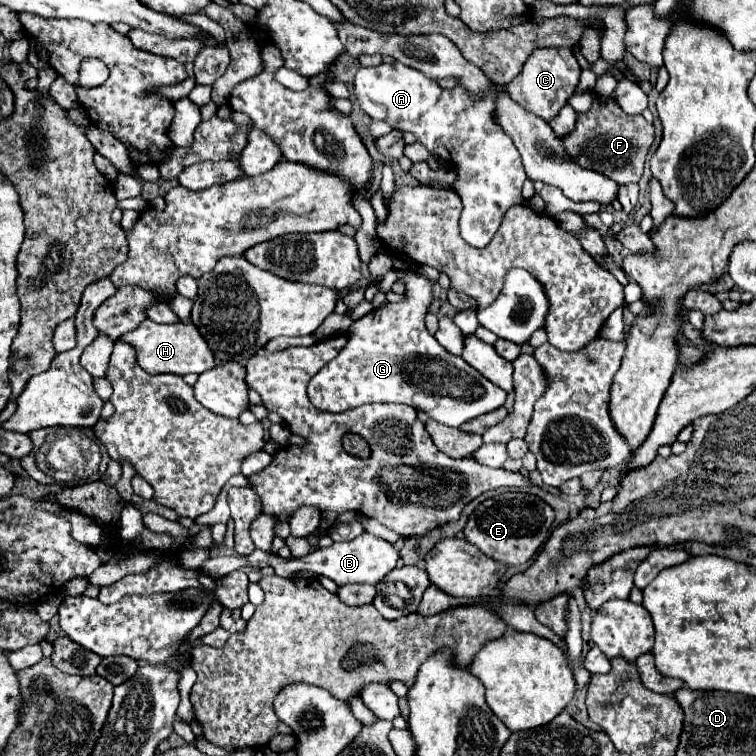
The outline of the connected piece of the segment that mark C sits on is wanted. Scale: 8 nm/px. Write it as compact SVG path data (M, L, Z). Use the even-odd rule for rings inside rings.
M539 48L525 62L525 68L517 76L517 80L513 80L507 86L507 92L527 112L533 112L543 120L551 120L567 104L567 98L573 96L577 84L579 84L579 72L575 72L575 56L571 50Z

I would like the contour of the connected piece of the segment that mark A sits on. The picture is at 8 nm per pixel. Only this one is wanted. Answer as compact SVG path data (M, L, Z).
M395 62L361 68L353 80L353 92L361 110L373 120L383 120L395 130L415 134L417 142L433 156L437 154L455 166L457 178L453 190L463 202L459 218L461 238L473 248L485 248L495 236L501 216L505 216L511 206L523 202L521 186L527 178L513 140L509 140L493 120L493 100L497 100L497 96L485 92L485 96L475 98L461 86L445 90L423 72Z

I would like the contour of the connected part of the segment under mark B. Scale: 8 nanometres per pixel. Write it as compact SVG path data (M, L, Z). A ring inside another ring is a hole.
M363 532L361 536L357 536L351 542L335 542L333 546L317 548L317 550L313 550L311 554L307 554L303 558L289 558L289 560L285 560L281 556L271 556L271 554L255 548L249 554L247 562L251 566L273 566L275 574L285 576L285 578L291 572L295 572L295 570L311 570L315 574L331 578L337 586L345 586L345 584L371 584L371 586L375 586L377 582L381 582L397 566L399 554L397 554L397 550L389 542L385 542L385 540L381 540L381 538L373 536L373 534Z

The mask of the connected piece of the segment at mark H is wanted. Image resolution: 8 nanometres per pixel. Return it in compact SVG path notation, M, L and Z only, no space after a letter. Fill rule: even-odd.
M143 320L133 332L125 334L127 344L137 350L139 366L149 374L177 374L185 376L189 372L201 374L215 366L215 358L211 348L205 344L203 336L191 322L175 322L175 324L157 324L151 320Z

